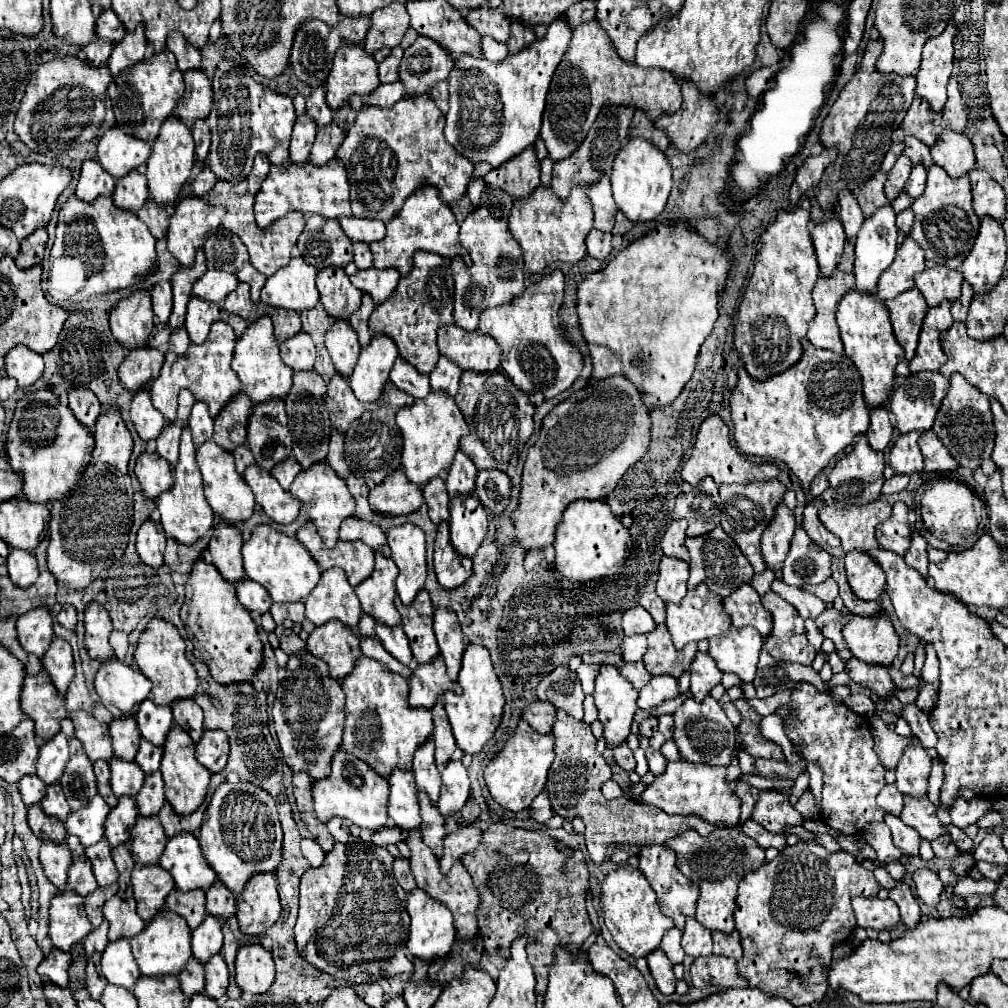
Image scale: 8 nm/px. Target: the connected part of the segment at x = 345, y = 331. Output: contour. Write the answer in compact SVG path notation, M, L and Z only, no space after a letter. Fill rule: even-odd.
M333 319L325 333L325 345L337 373L349 377L355 367L357 355L361 351L361 345L357 341L357 331L349 325L349 321Z

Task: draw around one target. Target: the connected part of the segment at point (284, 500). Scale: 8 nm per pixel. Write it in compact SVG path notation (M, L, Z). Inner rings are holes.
M249 465L245 471L245 481L253 489L255 501L273 521L291 523L299 515L301 503L289 491L285 491L279 481L275 481L271 471L261 469L259 465Z

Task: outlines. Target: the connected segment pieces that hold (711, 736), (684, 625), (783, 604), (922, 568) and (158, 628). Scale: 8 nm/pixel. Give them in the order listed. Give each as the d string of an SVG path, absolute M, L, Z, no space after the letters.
M707 695L703 701L687 697L679 709L673 711L673 739L679 747L683 759L689 761L707 761L711 765L727 765L735 749L735 725L727 719L723 707Z
M701 583L695 589L689 589L687 595L677 605L675 603L665 603L665 605L667 605L665 625L671 633L671 639L677 649L681 649L689 641L721 637L723 633L727 633L727 629L731 625L731 619L727 617L727 613L723 613L721 597L715 595L711 589L707 589L707 585L701 585Z
M771 591L761 597L761 603L773 615L773 631L763 641L763 649L777 661L811 665L817 649L807 641L803 617L795 613L793 605L787 605L787 601Z
M913 529L911 545L909 545L909 549L907 549L907 553L905 553L905 557L903 557L903 559L905 559L905 563L907 563L909 567L917 569L923 577L927 577L927 563L929 563L925 547L927 547L925 539L923 539L923 537Z
M159 617L149 619L149 623L137 643L137 649L133 653L133 659L139 667L143 667L143 673L151 679L151 683L153 683L151 699L157 705L171 705L171 701L175 701L175 699L187 699L187 697L195 695L195 689L199 683L197 673L195 673L193 663L185 655L185 641L173 623L159 619Z

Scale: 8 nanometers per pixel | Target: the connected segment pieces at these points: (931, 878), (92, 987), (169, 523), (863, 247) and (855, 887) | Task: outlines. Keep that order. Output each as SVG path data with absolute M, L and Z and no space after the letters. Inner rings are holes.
M917 869L913 873L913 881L915 881L917 897L923 903L935 907L939 903L939 895L943 891L943 883L939 881L939 877L933 871L929 871L929 869Z
M95 953L87 963L87 991L91 993L93 999L99 999L107 985L107 979L99 973L99 959L101 959L101 955Z
M187 425L183 427L183 433L181 433L181 451L179 451L179 461L175 465L175 483L171 489L159 495L157 509L161 511L161 527L177 543L191 545L213 527L215 515L203 493L203 479L195 461L195 445L191 441L191 429Z
M891 205L879 207L871 217L867 217L857 233L855 241L855 277L857 277L857 291L863 293L875 293L875 285L883 269L891 265L895 259L895 249L897 249L897 227L895 227L895 211Z
M799 841L797 845L785 847L773 861L747 873L739 883L735 909L735 927L739 929L743 945L743 959L737 961L739 975L749 981L749 987L757 987L773 997L783 997L795 1007L811 1005L815 999L823 997L827 989L827 979L823 977L825 967L821 965L819 957L823 957L825 965L829 965L833 945L847 941L857 925L851 899L857 895L877 897L879 889L881 885L875 881L873 873L847 851L829 853L815 841ZM793 973L799 973L801 979L795 979Z

